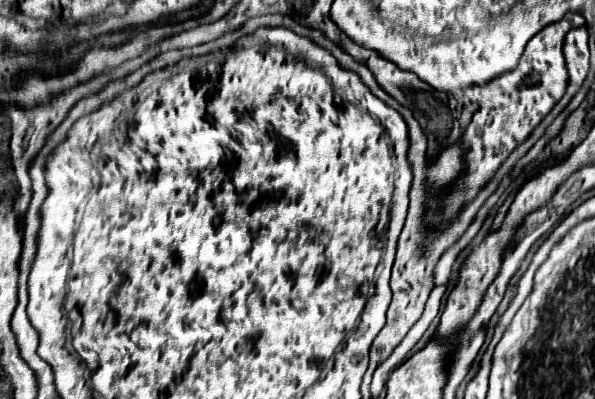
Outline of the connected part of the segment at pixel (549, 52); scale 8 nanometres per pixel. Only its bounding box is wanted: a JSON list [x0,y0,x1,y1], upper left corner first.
[469,18,571,102]

